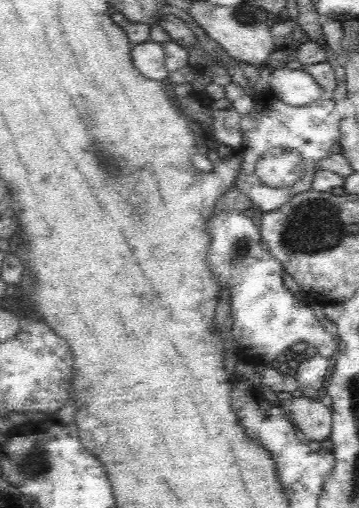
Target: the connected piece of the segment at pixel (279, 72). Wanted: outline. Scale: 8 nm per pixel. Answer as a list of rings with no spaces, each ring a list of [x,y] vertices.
[[[275,68],[268,79],[268,86],[271,95],[294,107],[306,106],[317,98],[328,96],[303,68]]]

